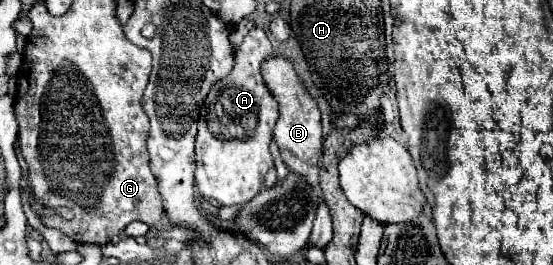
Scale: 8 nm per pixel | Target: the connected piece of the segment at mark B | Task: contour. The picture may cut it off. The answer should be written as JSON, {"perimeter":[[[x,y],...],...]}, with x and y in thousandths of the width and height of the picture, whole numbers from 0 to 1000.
{"perimeter":[[[512,208],[483,215],[472,245],[472,275],[476,275],[483,336],[497,358],[497,381],[505,396],[505,449],[501,449],[501,472],[494,494],[494,525],[501,532],[501,547],[508,562],[508,592],[519,615],[523,645],[552,668],[559,630],[573,623],[580,600],[580,562],[584,562],[580,419],[577,419],[570,374],[552,336],[548,306],[541,298],[530,238],[519,215],[512,215]]]}

